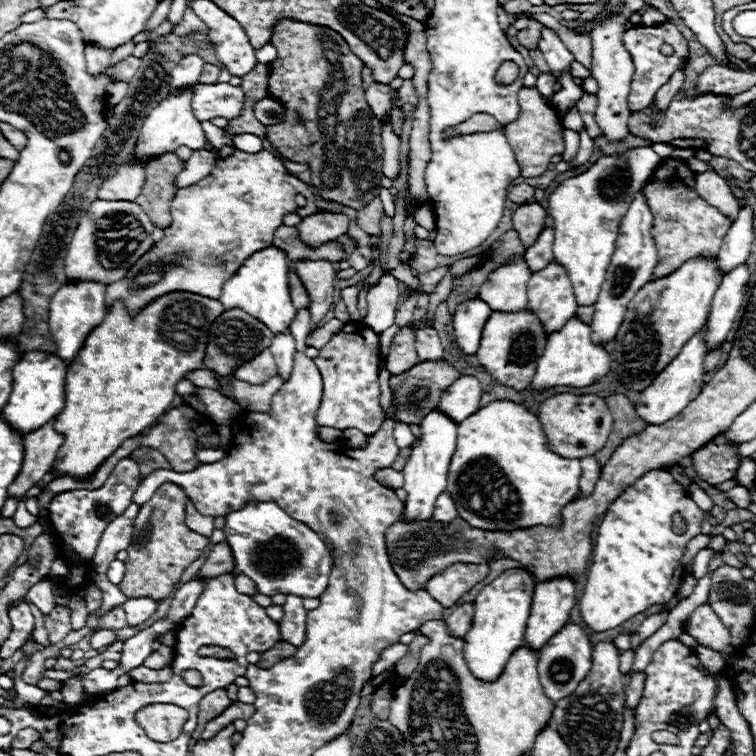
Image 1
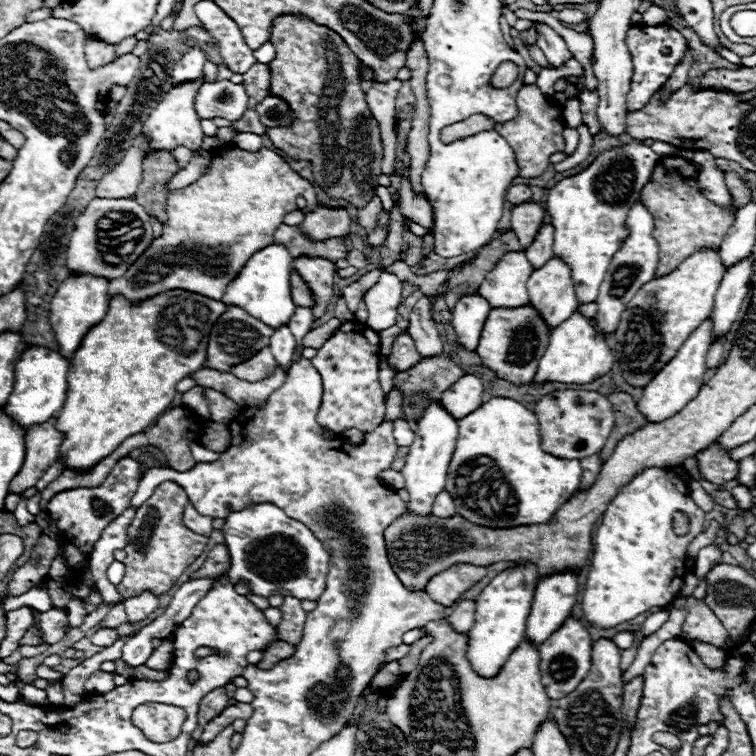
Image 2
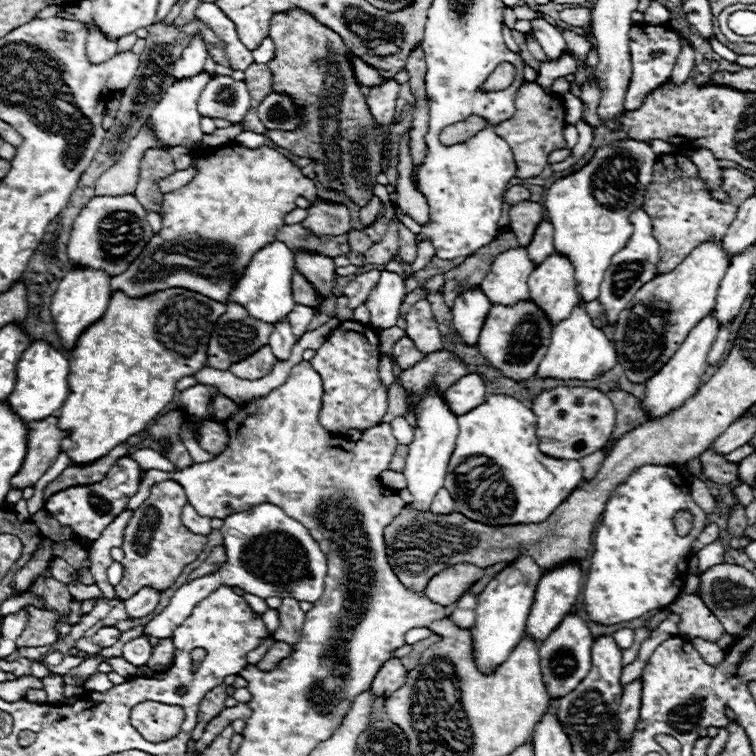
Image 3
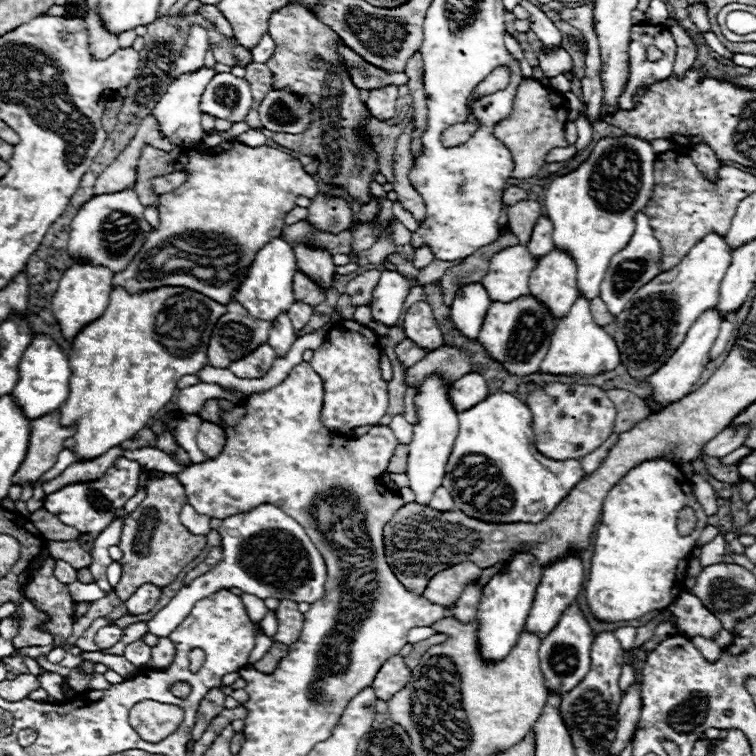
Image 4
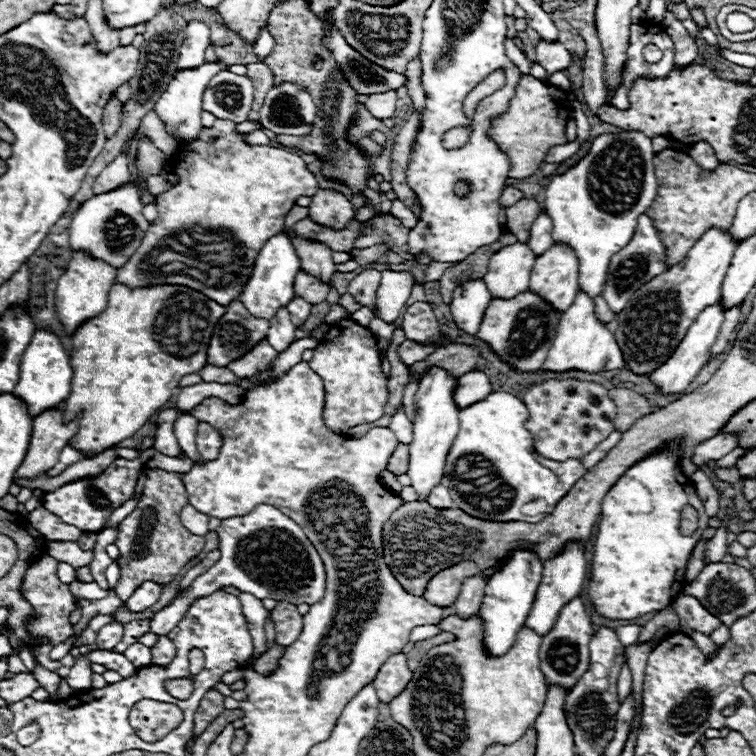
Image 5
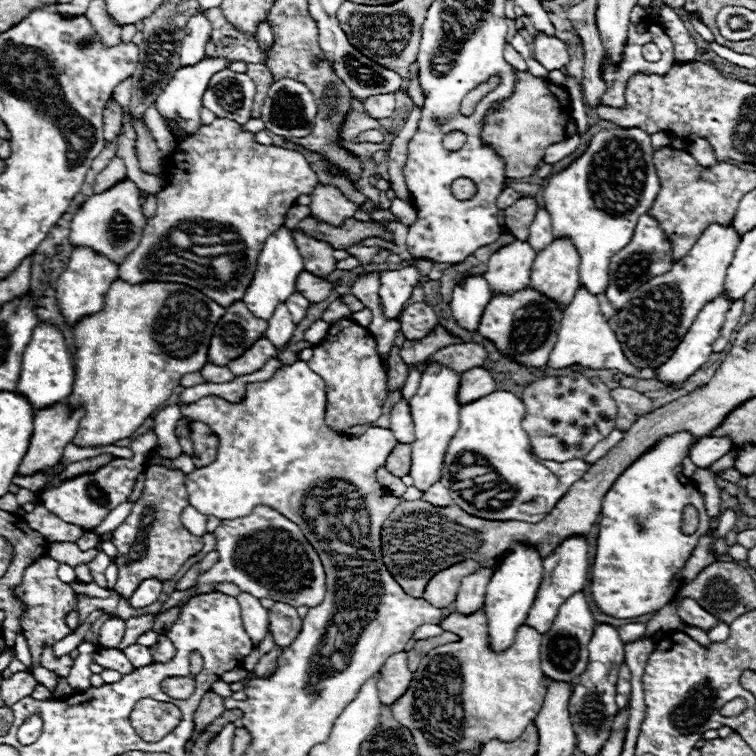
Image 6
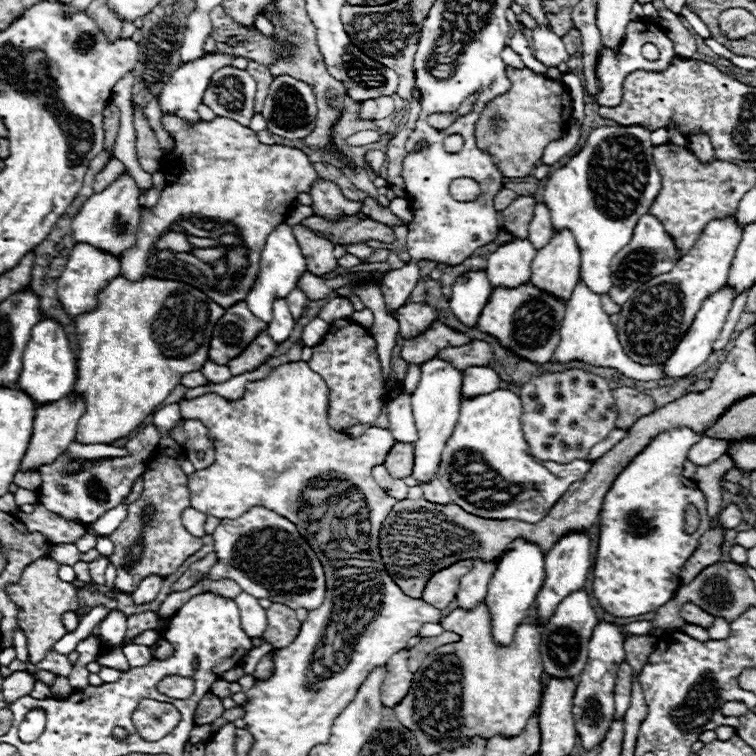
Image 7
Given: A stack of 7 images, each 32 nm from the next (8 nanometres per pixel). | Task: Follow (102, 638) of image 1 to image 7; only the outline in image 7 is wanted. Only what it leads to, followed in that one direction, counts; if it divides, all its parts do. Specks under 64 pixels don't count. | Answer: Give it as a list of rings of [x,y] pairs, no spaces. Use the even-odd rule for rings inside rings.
[[[112,610],[100,622],[100,628],[98,628],[100,638],[104,638],[104,644],[108,644],[108,646],[120,644],[124,640],[124,636],[126,636],[126,630],[128,630],[126,622],[128,622],[128,618],[120,610]]]

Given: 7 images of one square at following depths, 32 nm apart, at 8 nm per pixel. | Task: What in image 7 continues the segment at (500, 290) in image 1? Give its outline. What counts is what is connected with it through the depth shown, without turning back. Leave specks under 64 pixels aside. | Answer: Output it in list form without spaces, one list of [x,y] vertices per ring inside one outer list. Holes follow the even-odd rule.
[[[514,238],[502,244],[488,258],[488,280],[496,286],[520,286],[530,280],[530,264],[536,256],[536,248],[528,238]]]

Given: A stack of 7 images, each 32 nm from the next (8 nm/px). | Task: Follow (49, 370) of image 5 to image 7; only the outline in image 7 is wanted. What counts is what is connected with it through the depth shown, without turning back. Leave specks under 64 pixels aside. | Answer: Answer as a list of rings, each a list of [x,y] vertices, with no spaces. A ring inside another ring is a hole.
[[[44,316],[36,330],[32,330],[32,342],[28,342],[28,350],[24,350],[24,370],[18,378],[18,388],[22,388],[38,406],[60,400],[70,394],[78,378],[76,354],[70,346],[70,340],[60,322]]]

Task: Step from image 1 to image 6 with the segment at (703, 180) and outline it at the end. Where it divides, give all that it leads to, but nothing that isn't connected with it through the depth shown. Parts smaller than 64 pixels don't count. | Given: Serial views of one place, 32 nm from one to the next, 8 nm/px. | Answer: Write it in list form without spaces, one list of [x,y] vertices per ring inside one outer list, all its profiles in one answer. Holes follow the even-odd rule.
[[[696,138],[696,140],[692,142],[692,146],[688,148],[688,152],[690,152],[702,166],[712,166],[712,164],[716,164],[714,150],[712,150],[712,146],[706,142],[706,138]]]

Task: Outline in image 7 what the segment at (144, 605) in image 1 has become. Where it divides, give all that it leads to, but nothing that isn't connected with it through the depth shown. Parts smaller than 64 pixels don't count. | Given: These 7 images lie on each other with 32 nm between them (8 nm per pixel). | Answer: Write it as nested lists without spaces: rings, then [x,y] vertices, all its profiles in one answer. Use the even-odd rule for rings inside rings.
[[[150,574],[150,576],[146,576],[140,584],[138,584],[138,588],[134,590],[134,602],[136,604],[142,604],[142,602],[150,602],[156,594],[158,594],[158,582],[162,582],[162,576],[158,576],[158,574]]]

